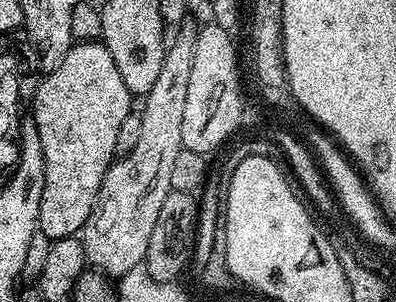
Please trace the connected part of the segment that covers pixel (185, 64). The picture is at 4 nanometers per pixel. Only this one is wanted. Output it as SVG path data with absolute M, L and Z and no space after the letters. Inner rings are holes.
M185 20L176 31L167 43L154 88L143 95L144 110L139 111L142 129L136 147L130 148L128 154L119 155L109 166L82 231L87 265L101 274L119 276L143 263L162 204L173 191L170 172L184 144L182 115L186 109L186 92L190 89L190 71L194 68L198 26Z

